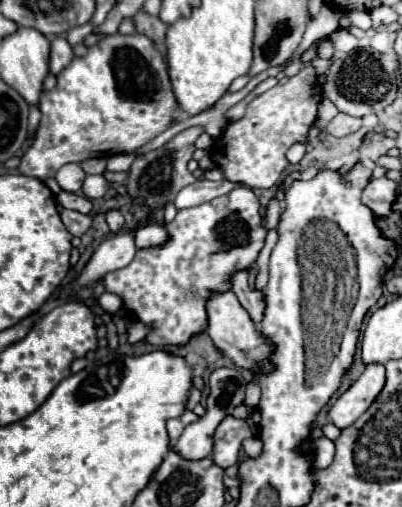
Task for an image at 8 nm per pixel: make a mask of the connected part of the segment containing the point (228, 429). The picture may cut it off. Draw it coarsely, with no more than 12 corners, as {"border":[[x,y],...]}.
{"border":[[226,415],[214,431],[212,461],[226,469],[238,463],[246,421]]}

